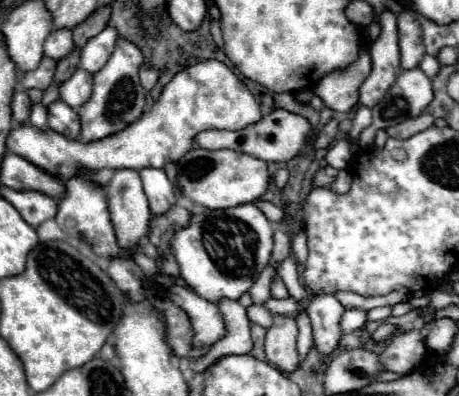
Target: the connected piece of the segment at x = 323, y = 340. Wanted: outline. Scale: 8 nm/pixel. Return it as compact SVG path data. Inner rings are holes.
M314 295L306 311L312 325L314 347L324 359L330 359L342 337L338 323L344 305L332 295Z

